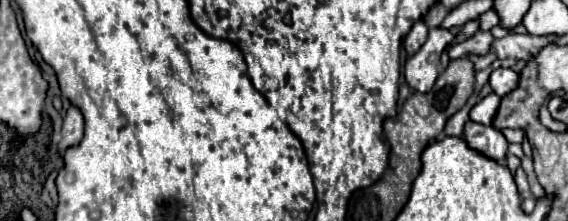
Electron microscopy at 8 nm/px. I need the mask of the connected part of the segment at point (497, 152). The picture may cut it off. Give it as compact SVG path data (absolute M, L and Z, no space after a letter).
M466 123L464 139L466 139L468 147L480 151L482 155L488 155L488 159L504 161L504 157L506 157L508 143L506 143L504 135L498 129L494 129L492 125L486 127L480 123Z

